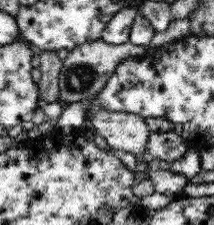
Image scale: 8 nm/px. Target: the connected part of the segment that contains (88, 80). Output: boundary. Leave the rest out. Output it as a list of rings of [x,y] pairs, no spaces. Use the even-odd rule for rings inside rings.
[[[99,39],[84,45],[75,47],[70,51],[68,57],[62,61],[62,69],[59,81],[59,103],[73,104],[76,102],[87,101],[92,96],[95,97],[103,87],[107,85],[108,79],[116,71],[117,65],[124,61],[135,59],[139,55],[143,56],[150,48],[150,45],[135,45],[127,42],[121,45],[110,45]]]

